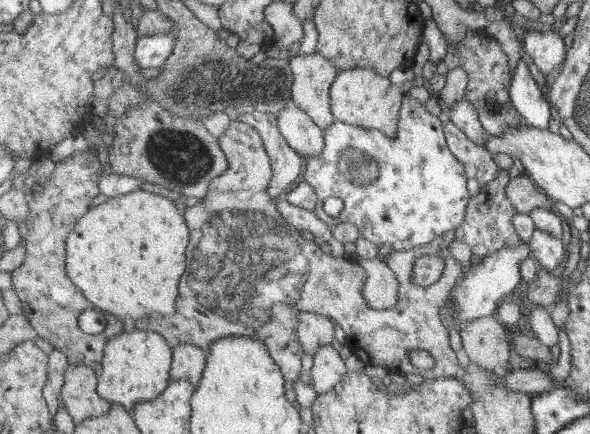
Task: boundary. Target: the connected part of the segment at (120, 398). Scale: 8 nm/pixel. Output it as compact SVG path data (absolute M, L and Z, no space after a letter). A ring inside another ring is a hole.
M143 329L123 331L105 345L98 393L133 412L140 402L157 398L170 385L173 361L174 347L162 334Z

